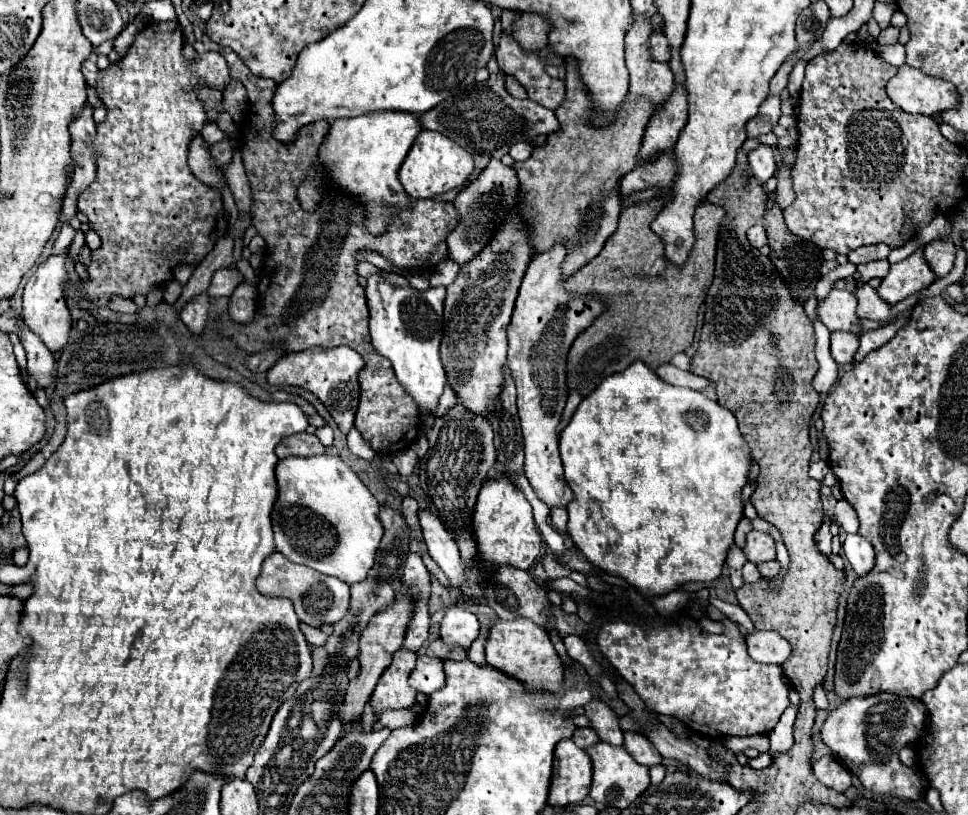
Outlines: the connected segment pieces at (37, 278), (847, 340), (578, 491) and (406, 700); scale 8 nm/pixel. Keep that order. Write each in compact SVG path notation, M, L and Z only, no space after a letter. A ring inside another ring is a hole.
M66 253L50 255L44 263L36 267L34 275L26 281L26 287L24 287L22 319L26 327L32 333L36 333L52 353L60 351L66 345L68 333L70 333L70 313L68 313L64 293L62 293L64 279L66 279Z
M836 331L830 333L830 341L832 341L832 357L836 363L844 365L844 363L852 363L854 353L858 349L858 335L854 333L844 333L844 331Z
M636 361L622 373L616 373L608 379L604 379L590 397L582 399L578 405L574 417L570 419L568 427L564 429L560 437L560 455L564 463L564 479L574 491L574 501L568 503L568 535L574 541L574 545L580 549L580 553L602 571L626 579L630 585L634 585L646 601L652 601L654 597L662 597L674 589L678 589L684 583L694 581L714 581L722 573L722 565L726 563L726 555L734 543L734 531L740 519L744 517L742 507L742 489L748 483L748 471L752 467L752 457L746 441L742 439L736 417L724 409L718 401L708 399L702 393L696 393L686 387L674 387L664 383L654 371L650 371L644 363Z
M408 649L394 653L392 665L380 677L369 701L376 715L386 709L408 709L416 703L416 689L408 685L414 665L416 653Z

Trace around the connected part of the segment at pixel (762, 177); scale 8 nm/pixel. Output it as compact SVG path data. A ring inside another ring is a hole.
M758 145L752 153L748 153L750 167L754 171L754 177L764 185L776 171L776 159L774 159L774 147L770 145Z

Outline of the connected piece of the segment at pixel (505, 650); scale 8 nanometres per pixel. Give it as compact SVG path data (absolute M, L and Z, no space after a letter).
M516 617L514 621L496 621L486 641L486 661L494 669L508 673L508 677L516 677L516 681L528 685L528 689L532 691L550 691L556 695L562 693L564 665L548 633L530 619Z

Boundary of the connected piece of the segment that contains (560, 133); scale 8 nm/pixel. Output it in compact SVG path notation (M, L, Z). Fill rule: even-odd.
M572 59L566 61L566 99L556 109L560 129L548 137L546 145L534 147L530 159L514 163L520 179L520 215L528 223L532 251L546 253L556 241L568 245L562 265L564 281L592 261L618 227L618 215L622 211L620 177L638 165L636 153L640 151L648 117L654 111L650 101L626 101L612 125L596 129L588 125L592 113L590 97L584 91L576 63Z

